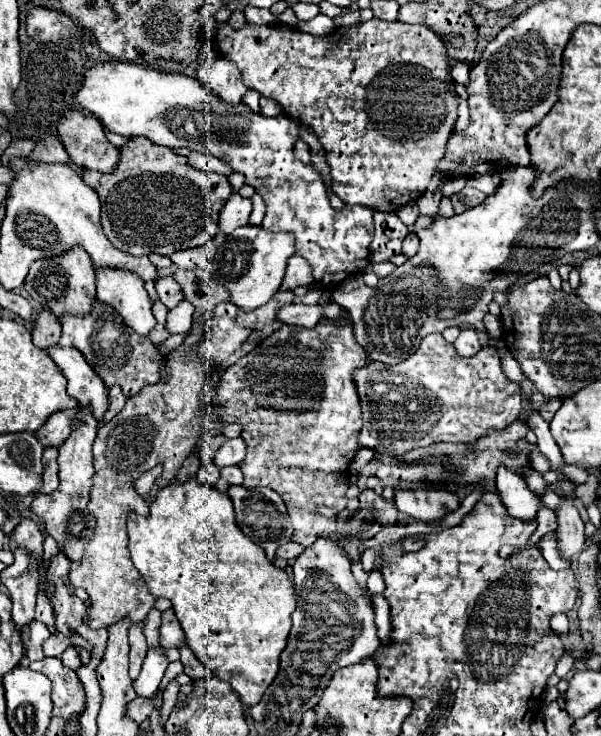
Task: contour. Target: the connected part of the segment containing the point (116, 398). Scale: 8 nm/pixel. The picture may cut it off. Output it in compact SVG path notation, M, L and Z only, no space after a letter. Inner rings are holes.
M111 387L109 389L109 407L107 407L107 413L105 413L105 419L103 423L107 423L109 419L113 419L117 415L117 411L121 411L121 407L125 405L125 395L121 393L121 387Z

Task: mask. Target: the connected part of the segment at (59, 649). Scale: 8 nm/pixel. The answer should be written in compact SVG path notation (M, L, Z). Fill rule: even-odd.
M57 631L55 635L49 635L49 639L43 643L43 653L47 657L61 657L67 647L81 647L81 649L93 651L93 645L89 641L85 641L79 633L73 633L71 637L67 637Z

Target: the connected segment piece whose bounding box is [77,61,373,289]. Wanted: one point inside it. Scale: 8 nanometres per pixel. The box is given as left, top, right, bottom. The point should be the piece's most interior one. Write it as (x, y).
(173, 110)

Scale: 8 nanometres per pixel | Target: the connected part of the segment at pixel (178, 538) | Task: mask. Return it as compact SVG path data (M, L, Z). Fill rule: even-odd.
M191 479L181 487L163 487L151 503L149 517L131 515L127 529L133 565L143 575L149 593L173 603L185 641L197 659L211 675L227 681L243 705L259 703L279 671L279 655L283 653L291 631L295 589L287 571L269 563L265 551L247 535L241 535L241 529L233 519L233 503L229 503L229 497L201 485L197 479Z

